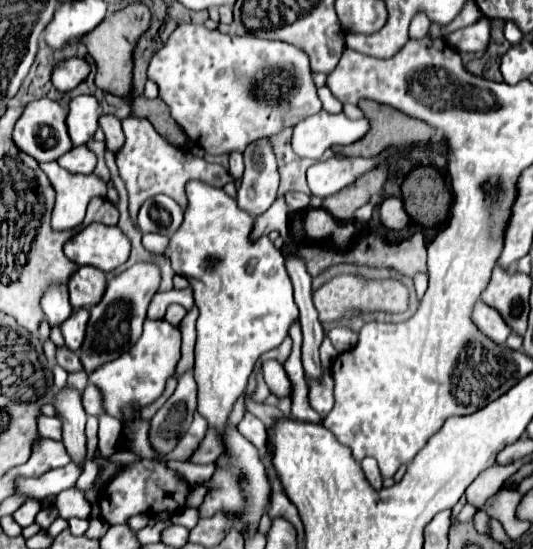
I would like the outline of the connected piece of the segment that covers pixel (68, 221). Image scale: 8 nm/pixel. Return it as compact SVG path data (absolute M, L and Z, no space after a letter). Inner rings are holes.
M45 162L41 164L41 170L47 174L57 192L51 220L55 230L77 228L85 218L85 210L91 198L107 194L107 184L95 174L71 174L57 162Z

